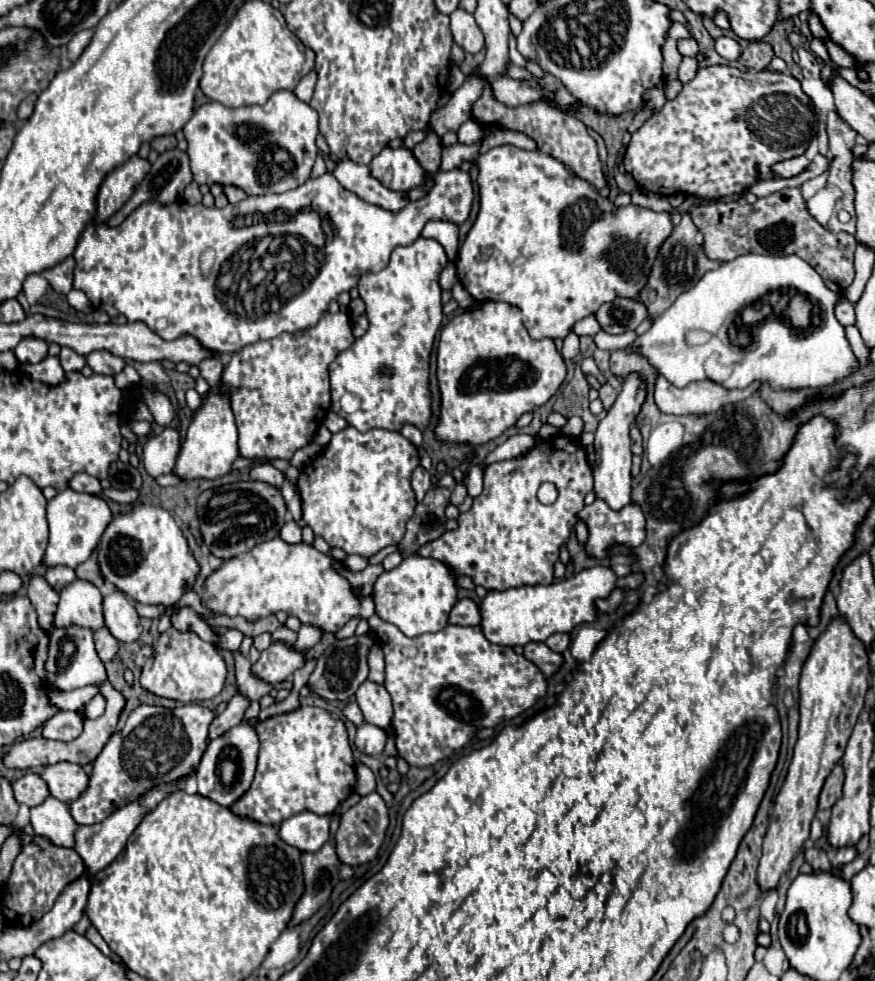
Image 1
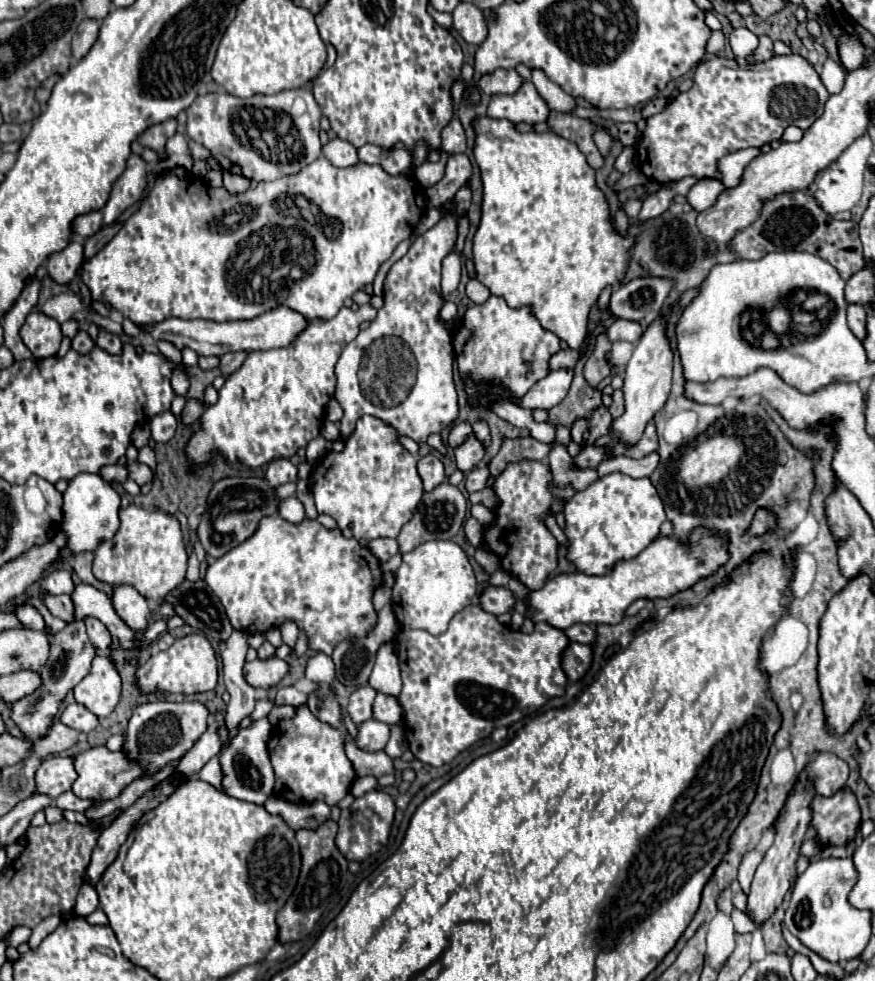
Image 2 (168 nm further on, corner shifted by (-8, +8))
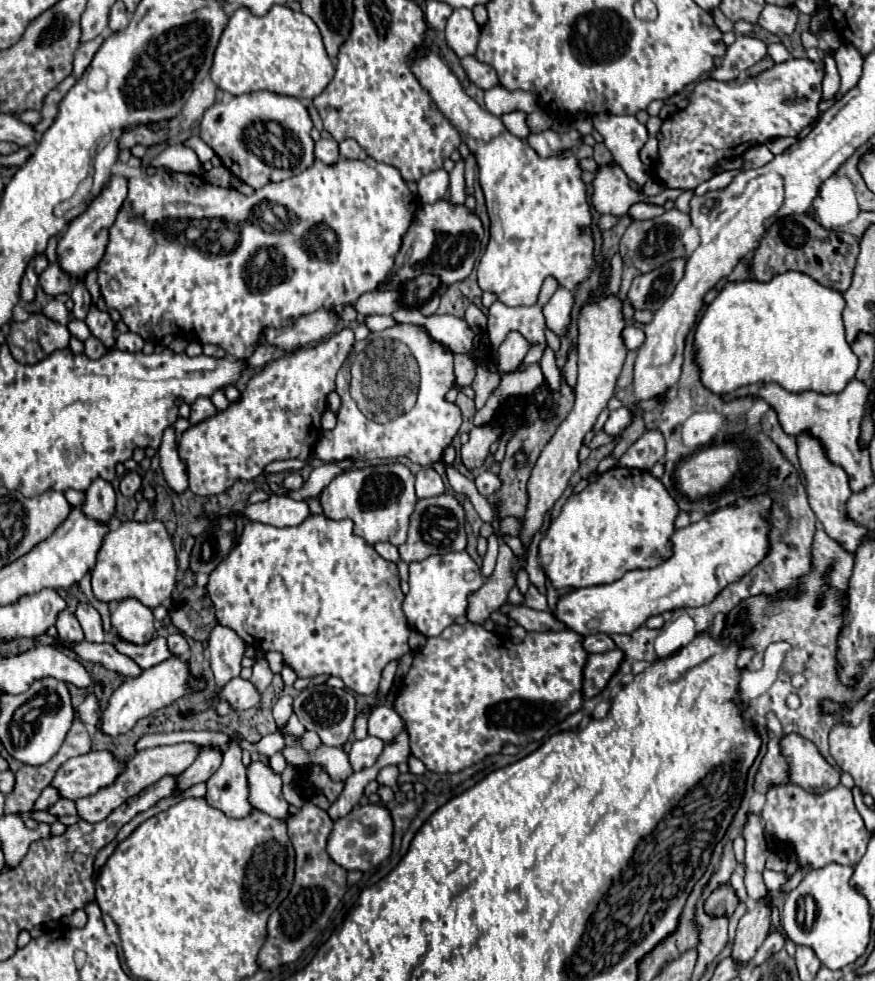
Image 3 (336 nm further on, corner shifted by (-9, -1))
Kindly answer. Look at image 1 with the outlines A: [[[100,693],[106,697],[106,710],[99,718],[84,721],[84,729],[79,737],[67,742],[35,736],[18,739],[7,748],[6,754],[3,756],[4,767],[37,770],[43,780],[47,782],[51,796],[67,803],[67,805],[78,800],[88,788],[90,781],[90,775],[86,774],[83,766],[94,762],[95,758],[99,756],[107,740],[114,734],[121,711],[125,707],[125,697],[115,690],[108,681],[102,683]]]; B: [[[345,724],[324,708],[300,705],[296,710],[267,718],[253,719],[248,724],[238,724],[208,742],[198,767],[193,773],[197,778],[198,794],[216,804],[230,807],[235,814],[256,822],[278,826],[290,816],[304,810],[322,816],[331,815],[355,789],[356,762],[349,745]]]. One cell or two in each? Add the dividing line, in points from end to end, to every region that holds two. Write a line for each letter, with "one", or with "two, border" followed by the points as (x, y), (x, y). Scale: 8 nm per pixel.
A: two, border (82, 767), (78, 763), (63, 760), (45, 765), (38, 770)
B: two, border (249, 724), (255, 729), (259, 740), (255, 772), (250, 787), (229, 806)

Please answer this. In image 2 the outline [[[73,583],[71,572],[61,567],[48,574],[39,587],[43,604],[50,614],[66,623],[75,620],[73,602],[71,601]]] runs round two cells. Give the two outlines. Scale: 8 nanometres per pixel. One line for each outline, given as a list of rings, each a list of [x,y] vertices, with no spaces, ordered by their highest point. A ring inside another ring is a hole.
[[[59,568],[48,574],[40,584],[41,595],[48,594],[72,594],[74,589],[73,576],[69,570]]]
[[[44,594],[41,595],[43,604],[53,617],[66,623],[74,622],[74,607],[70,594]]]

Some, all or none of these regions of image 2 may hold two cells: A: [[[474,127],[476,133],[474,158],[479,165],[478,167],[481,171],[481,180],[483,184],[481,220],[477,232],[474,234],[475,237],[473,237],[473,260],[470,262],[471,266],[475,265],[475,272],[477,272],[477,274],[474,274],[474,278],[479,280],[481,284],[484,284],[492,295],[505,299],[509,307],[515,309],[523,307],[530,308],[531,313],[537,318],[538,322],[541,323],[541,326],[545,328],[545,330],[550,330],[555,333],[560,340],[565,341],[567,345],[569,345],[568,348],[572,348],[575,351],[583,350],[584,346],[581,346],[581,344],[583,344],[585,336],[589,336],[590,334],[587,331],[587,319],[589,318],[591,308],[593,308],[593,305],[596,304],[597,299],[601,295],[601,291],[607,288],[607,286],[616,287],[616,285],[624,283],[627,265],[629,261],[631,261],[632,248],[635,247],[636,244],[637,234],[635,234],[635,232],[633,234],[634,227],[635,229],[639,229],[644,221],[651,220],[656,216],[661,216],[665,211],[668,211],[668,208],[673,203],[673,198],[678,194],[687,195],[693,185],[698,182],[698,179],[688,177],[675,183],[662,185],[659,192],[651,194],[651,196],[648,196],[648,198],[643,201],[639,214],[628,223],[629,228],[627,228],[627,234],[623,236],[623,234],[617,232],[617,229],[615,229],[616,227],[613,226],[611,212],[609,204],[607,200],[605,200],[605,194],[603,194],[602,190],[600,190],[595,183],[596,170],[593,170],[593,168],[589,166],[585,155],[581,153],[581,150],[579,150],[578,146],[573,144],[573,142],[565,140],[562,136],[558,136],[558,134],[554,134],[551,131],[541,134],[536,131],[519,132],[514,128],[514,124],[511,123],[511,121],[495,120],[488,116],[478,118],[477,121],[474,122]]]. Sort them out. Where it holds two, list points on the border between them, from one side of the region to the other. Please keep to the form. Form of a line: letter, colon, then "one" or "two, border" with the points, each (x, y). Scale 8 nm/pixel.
A: one

